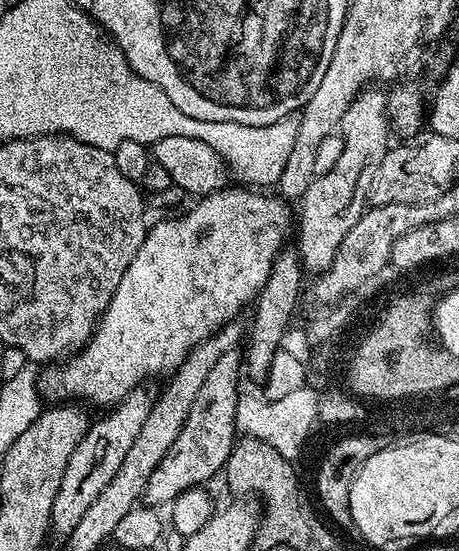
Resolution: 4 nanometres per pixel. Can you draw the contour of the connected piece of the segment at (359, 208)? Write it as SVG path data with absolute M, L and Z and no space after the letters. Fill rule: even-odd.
M368 87L362 93L358 93L349 103L349 111L345 111L343 116L343 146L341 147L341 156L337 163L321 175L321 179L313 179L309 183L309 191L297 205L297 229L299 225L299 245L297 252L299 261L308 274L318 275L324 273L333 263L333 255L337 255L337 247L341 247L341 239L349 235L350 229L361 219L361 215L368 208L367 192L371 190L373 183L373 174L377 172L377 167L381 167L381 159L385 159L389 148L387 141L387 129L389 133L389 122L387 120L387 93L384 90L375 89L379 87Z

